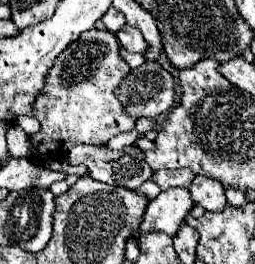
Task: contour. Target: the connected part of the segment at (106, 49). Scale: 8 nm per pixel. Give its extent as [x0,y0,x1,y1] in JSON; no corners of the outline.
[29,28,137,168]

